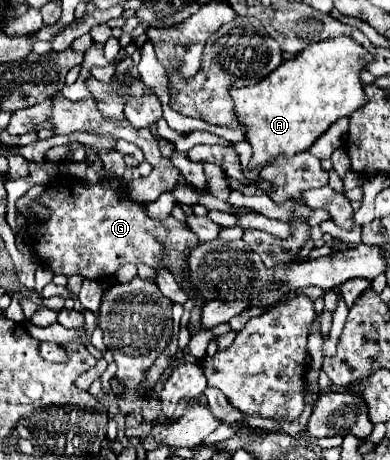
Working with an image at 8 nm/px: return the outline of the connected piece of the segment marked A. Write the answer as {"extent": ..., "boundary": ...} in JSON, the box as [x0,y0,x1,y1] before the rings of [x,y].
{"extent":[230,37,374,169],"boundary":[[[336,37],[328,41],[320,41],[316,45],[310,45],[304,49],[304,53],[298,53],[294,59],[284,61],[276,73],[270,73],[260,81],[258,85],[248,87],[232,87],[230,95],[234,99],[234,113],[238,123],[244,127],[246,141],[252,145],[252,159],[248,163],[248,169],[262,169],[268,165],[270,159],[280,157],[294,157],[298,153],[308,151],[320,135],[328,131],[332,123],[336,123],[340,117],[350,117],[360,105],[366,101],[366,93],[362,89],[362,81],[358,79],[358,73],[372,61],[374,57],[366,53],[356,41],[348,37]]]}

